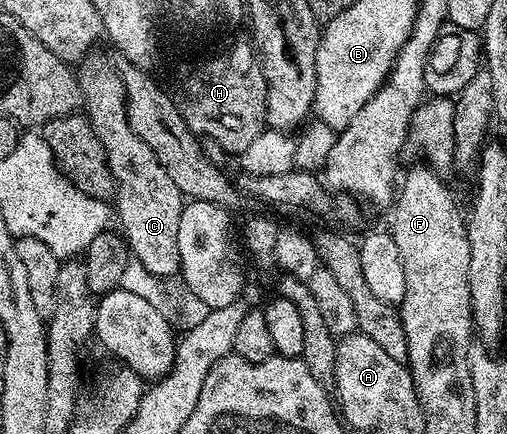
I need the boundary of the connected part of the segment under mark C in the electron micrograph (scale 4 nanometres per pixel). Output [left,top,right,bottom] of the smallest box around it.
[76,53,186,276]

